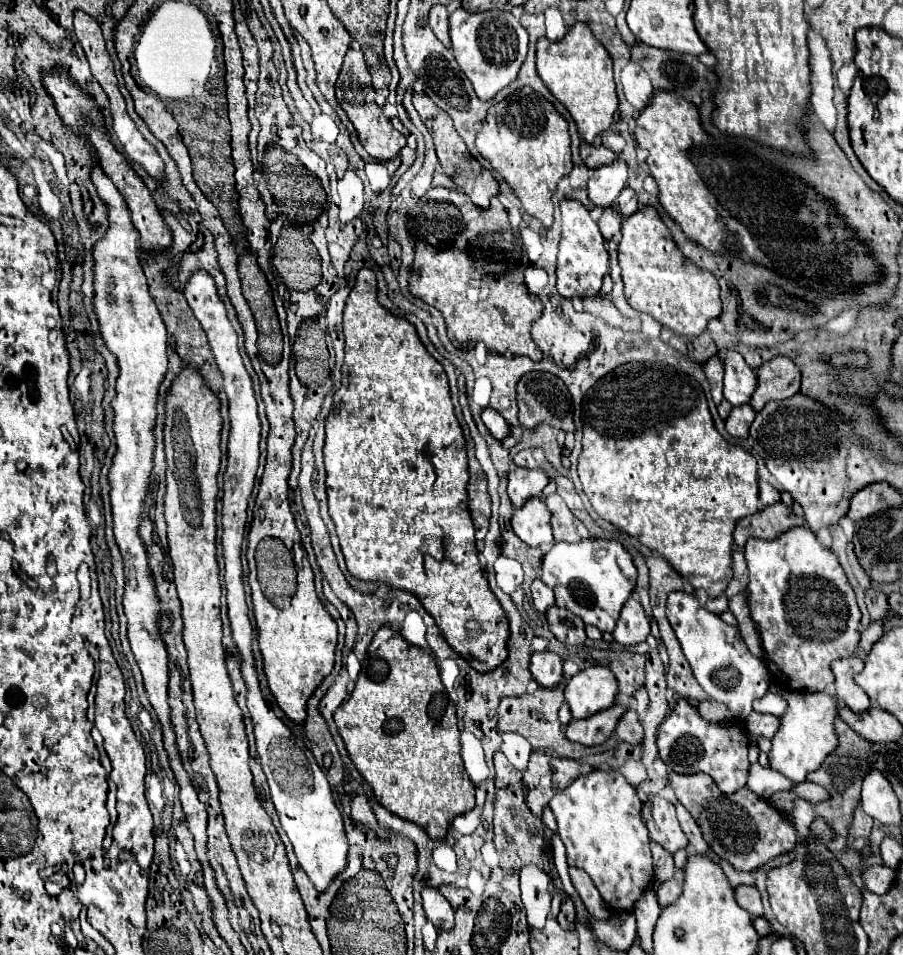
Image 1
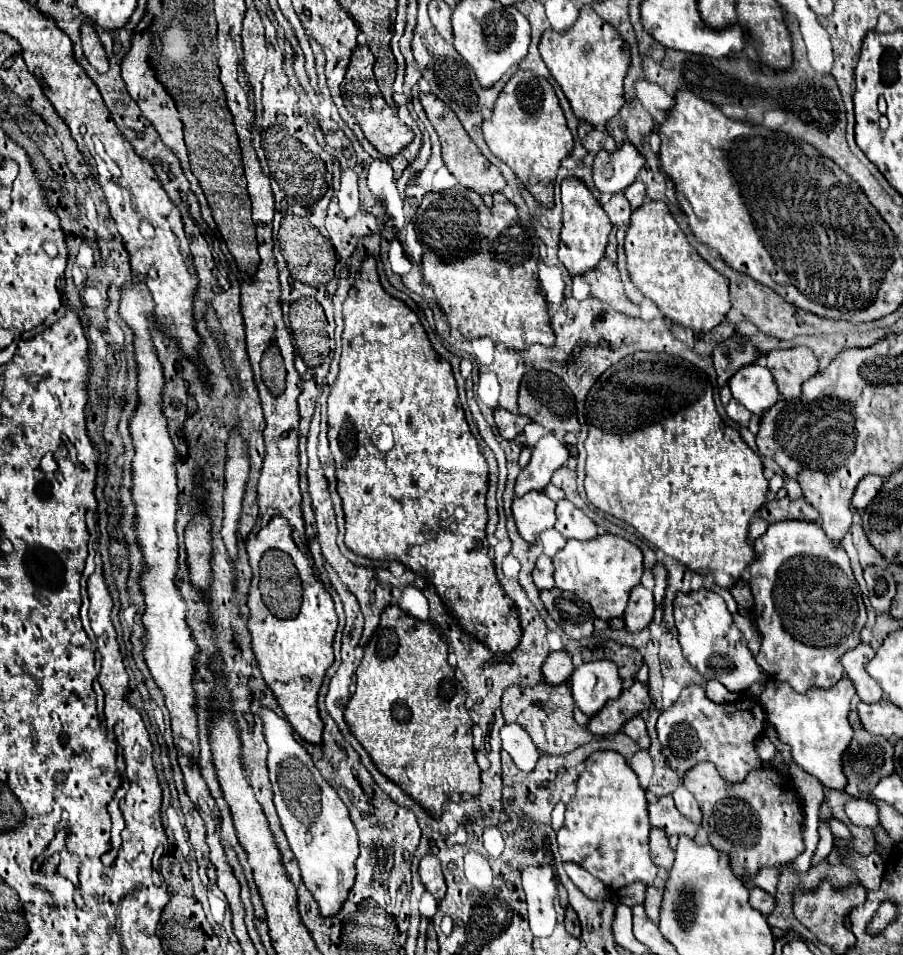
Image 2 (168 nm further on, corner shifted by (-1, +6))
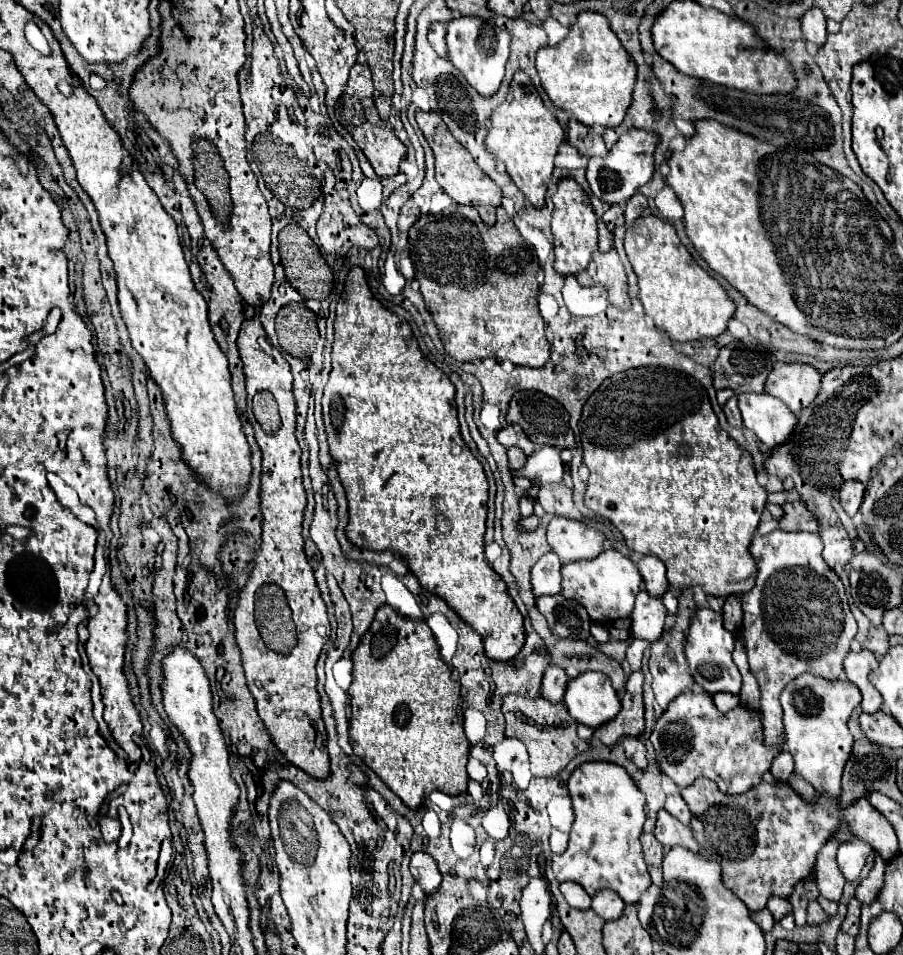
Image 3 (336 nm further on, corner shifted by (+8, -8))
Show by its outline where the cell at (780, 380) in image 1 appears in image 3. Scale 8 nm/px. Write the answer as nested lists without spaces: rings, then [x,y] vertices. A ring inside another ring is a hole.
[[[777,361],[765,383],[765,393],[781,399],[795,415],[805,409],[817,395],[819,373],[805,363]]]

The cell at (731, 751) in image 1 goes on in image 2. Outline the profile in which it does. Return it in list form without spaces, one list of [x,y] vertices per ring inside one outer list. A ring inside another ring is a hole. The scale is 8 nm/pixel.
[[[700,685],[682,689],[678,701],[662,711],[656,725],[662,753],[678,775],[684,775],[696,763],[710,761],[730,783],[740,783],[750,771],[762,767],[762,759],[756,753],[756,739],[762,735],[764,727],[766,713],[758,699],[742,697],[736,703],[714,703]]]

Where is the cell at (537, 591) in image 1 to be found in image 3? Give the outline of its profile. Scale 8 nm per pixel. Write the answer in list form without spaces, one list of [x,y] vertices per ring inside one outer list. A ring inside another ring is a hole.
[[[555,553],[543,555],[531,569],[531,585],[533,595],[557,595],[561,591],[561,559]]]

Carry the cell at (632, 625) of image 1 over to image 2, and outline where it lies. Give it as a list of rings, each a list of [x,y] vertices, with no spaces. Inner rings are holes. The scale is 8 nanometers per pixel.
[[[636,585],[636,589],[632,589],[630,593],[630,601],[624,611],[626,631],[642,631],[644,627],[648,627],[654,617],[654,609],[656,605],[652,591],[642,585]]]

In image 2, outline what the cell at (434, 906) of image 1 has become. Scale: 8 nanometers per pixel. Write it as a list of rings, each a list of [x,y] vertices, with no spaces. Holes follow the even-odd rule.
[[[428,853],[428,855],[422,857],[422,861],[420,861],[420,879],[422,879],[424,887],[428,891],[432,891],[432,895],[436,897],[436,901],[444,899],[446,883],[444,883],[440,859],[434,853]]]

